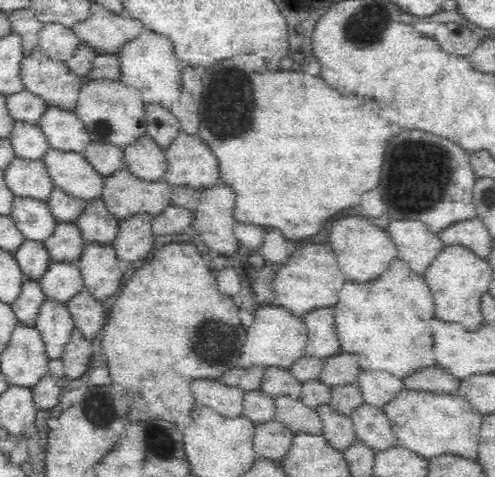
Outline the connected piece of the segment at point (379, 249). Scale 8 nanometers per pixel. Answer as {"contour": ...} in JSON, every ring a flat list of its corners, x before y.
{"contour":[[346,216,346,218,332,222,330,234,328,234,328,244,334,250,340,270,346,272,348,278,352,278,356,282,382,274,397,254,390,236,382,228,370,224,368,220,362,220,358,216]]}

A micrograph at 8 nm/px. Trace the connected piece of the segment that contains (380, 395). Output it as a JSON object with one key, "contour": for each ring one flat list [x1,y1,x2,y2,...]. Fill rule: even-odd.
{"contour":[[361,370,356,374,354,383,362,392,362,402,373,407,382,406,403,388,401,378,383,371]]}

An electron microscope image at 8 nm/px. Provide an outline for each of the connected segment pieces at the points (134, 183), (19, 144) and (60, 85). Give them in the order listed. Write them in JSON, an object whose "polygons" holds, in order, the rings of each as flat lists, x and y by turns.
{"polygons":[[[126,168,104,176,101,185,98,198,117,221,136,213,155,215,171,204,171,186,166,181,142,180]],[[14,121,7,134,14,156,23,159,40,159,49,149,44,133,36,126,24,121]],[[40,46,34,47,26,56,20,58,18,77,24,90,36,94,46,105,56,105,64,110,72,110,78,99,81,83,65,61,59,61,49,57,47,52]]]}

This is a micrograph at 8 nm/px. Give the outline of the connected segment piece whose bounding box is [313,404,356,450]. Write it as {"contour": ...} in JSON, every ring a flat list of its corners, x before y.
{"contour":[[329,404,318,405,313,409,318,413,322,424,320,435,330,446,342,450,356,442,350,419,346,415,336,412]]}

